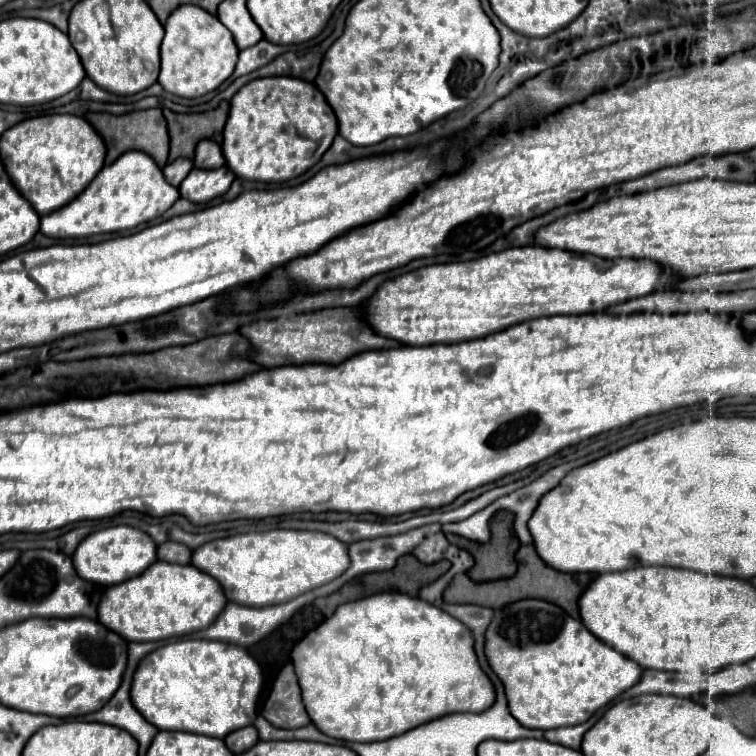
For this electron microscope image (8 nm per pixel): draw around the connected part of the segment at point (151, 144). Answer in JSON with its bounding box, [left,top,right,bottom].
[85,108,169,168]

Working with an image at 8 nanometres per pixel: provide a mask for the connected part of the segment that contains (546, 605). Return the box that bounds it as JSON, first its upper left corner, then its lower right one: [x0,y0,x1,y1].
[485,598,641,730]

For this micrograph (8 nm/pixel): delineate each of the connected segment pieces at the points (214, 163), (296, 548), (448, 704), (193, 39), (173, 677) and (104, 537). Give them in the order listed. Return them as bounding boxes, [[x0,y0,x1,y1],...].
[[195,140,225,168],[191,530,349,606],[291,592,493,742],[159,4,239,98],[131,640,263,738],[71,526,157,586]]

